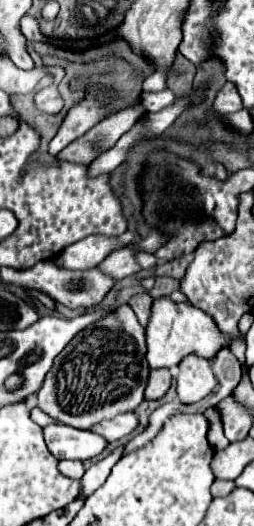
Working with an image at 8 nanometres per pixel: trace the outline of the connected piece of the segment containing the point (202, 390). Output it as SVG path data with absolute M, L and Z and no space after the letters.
M187 354L179 362L177 372L177 394L183 404L193 404L203 400L215 386L215 376L211 364L197 354Z

